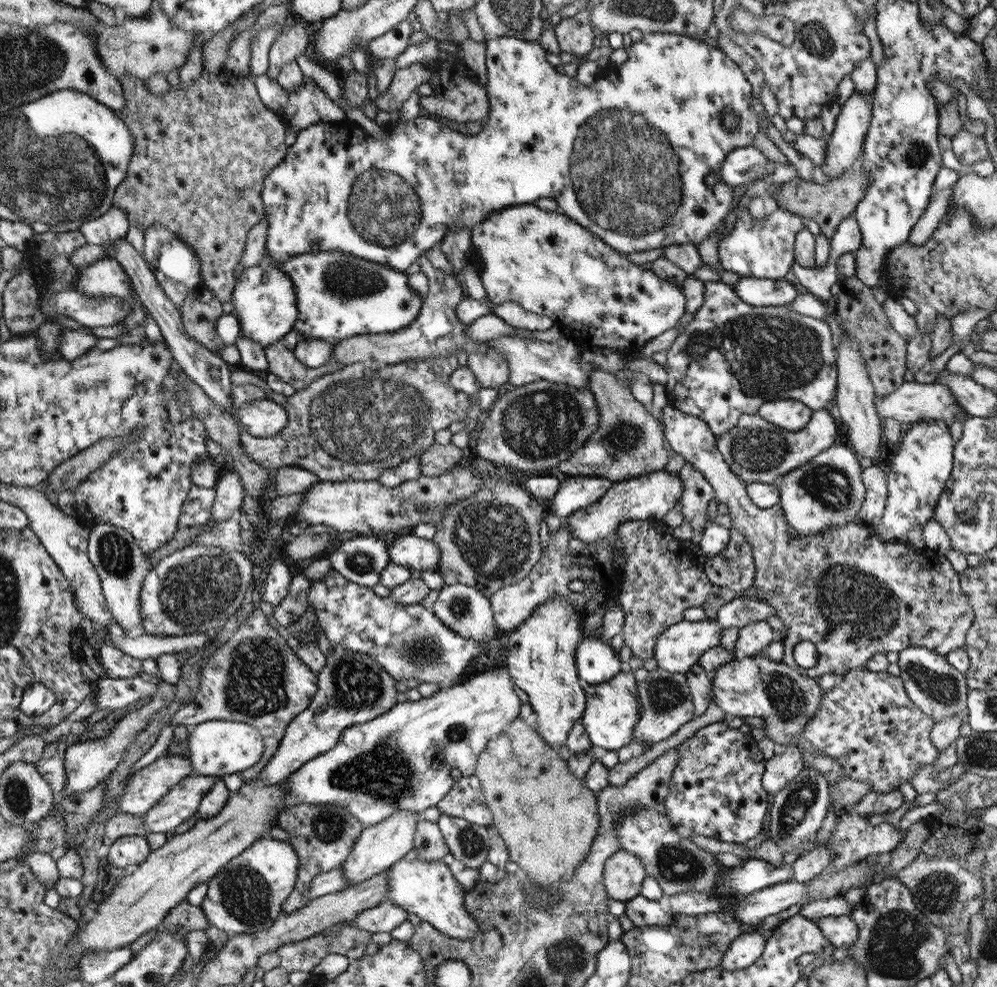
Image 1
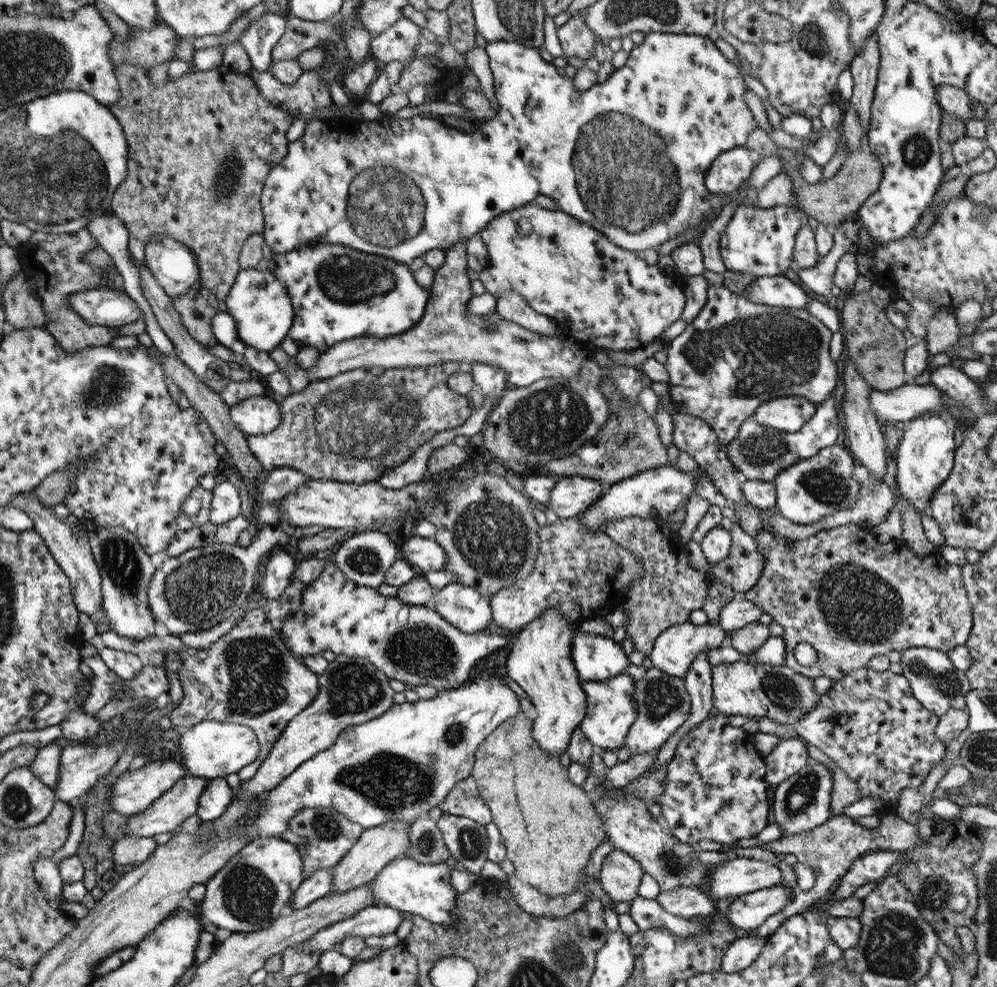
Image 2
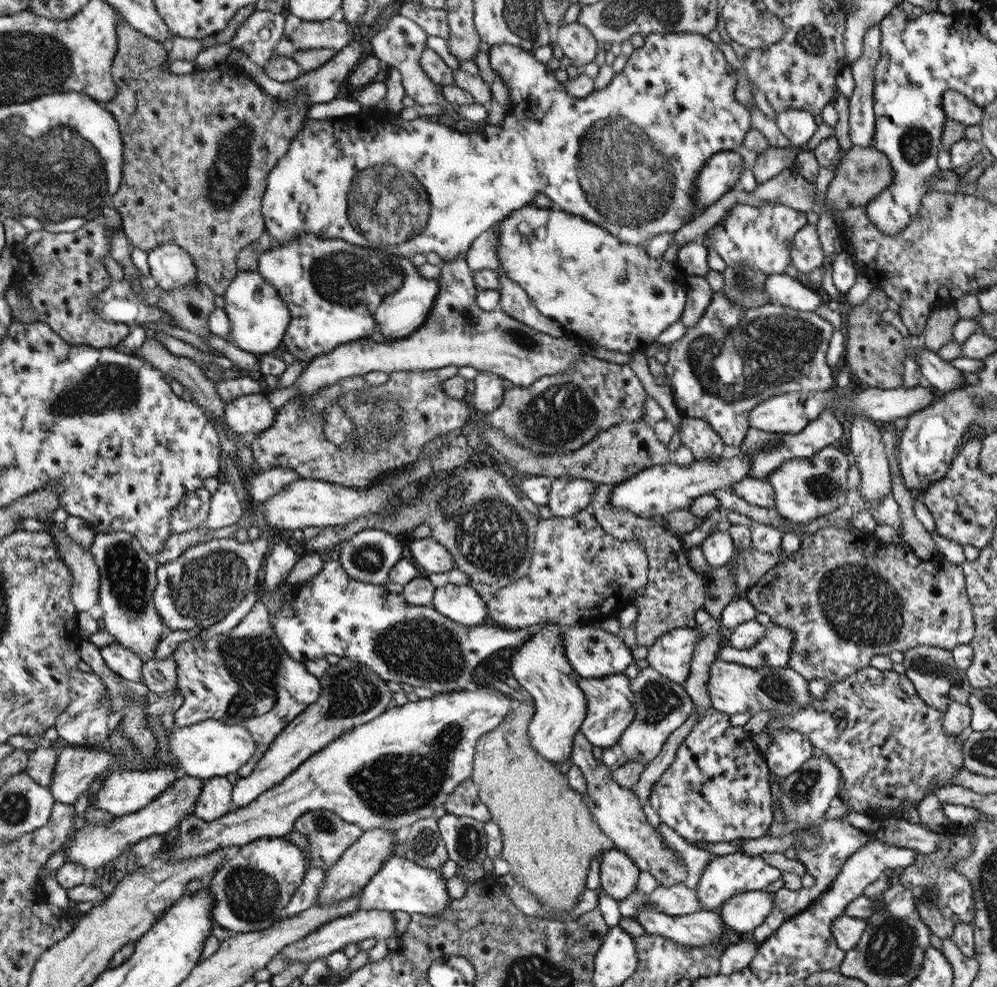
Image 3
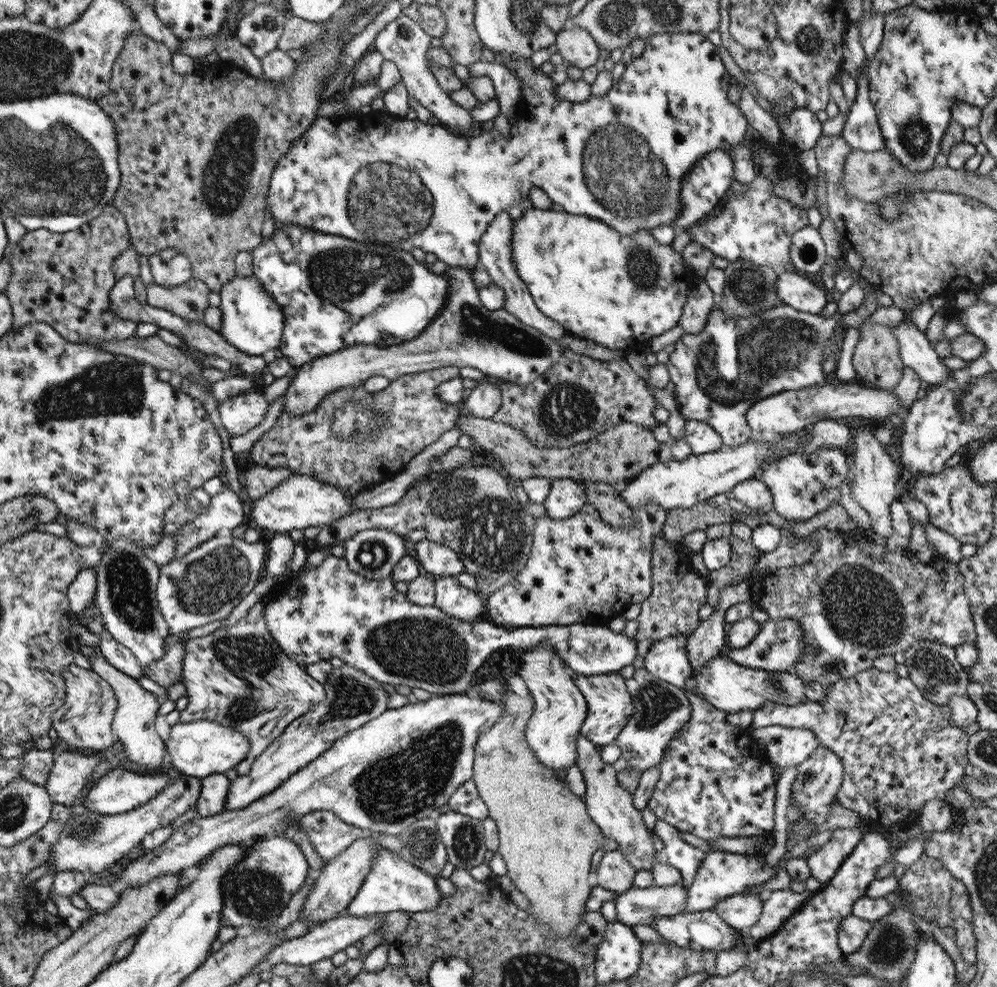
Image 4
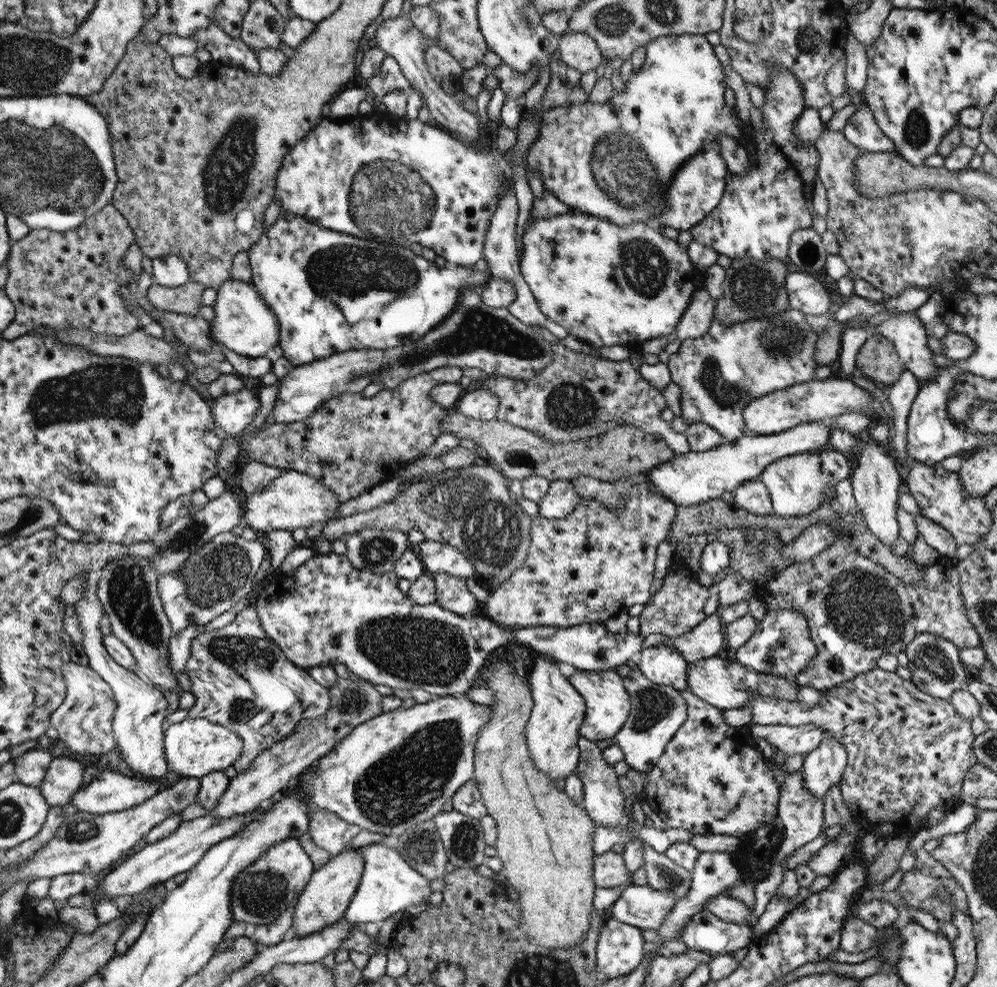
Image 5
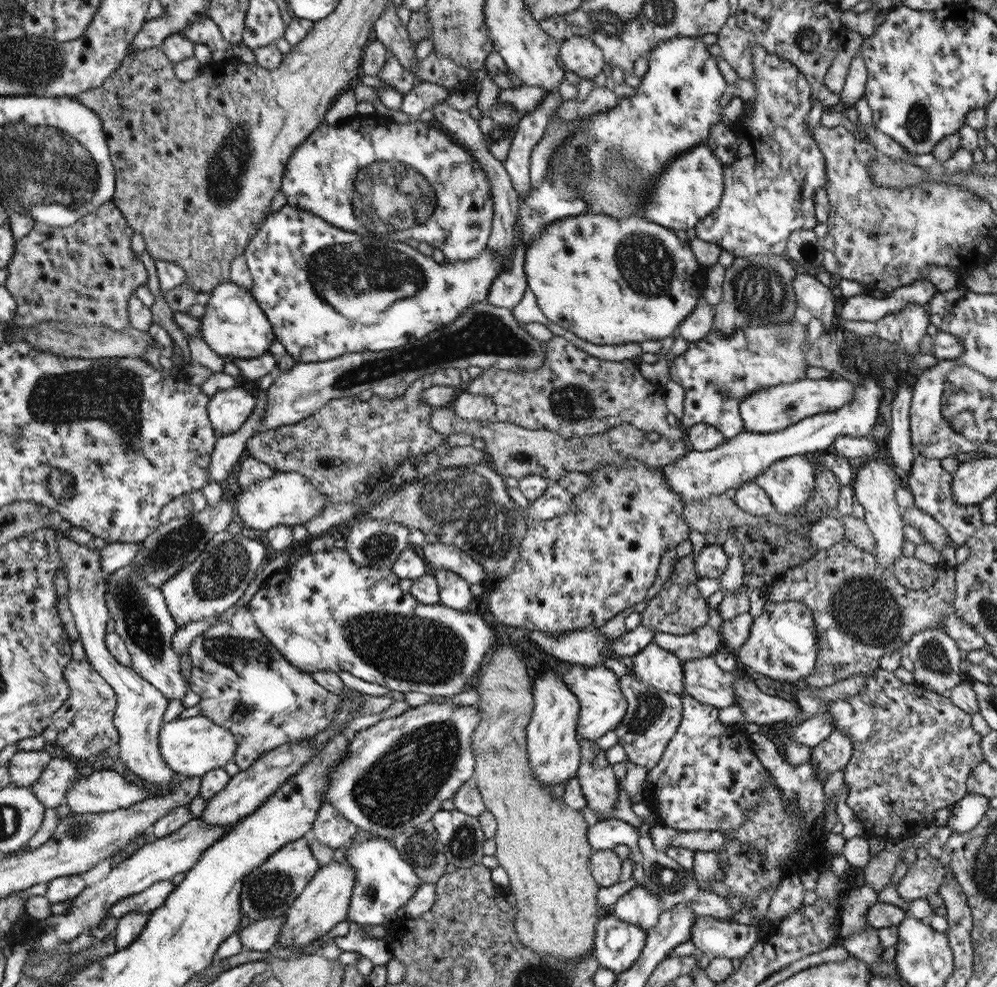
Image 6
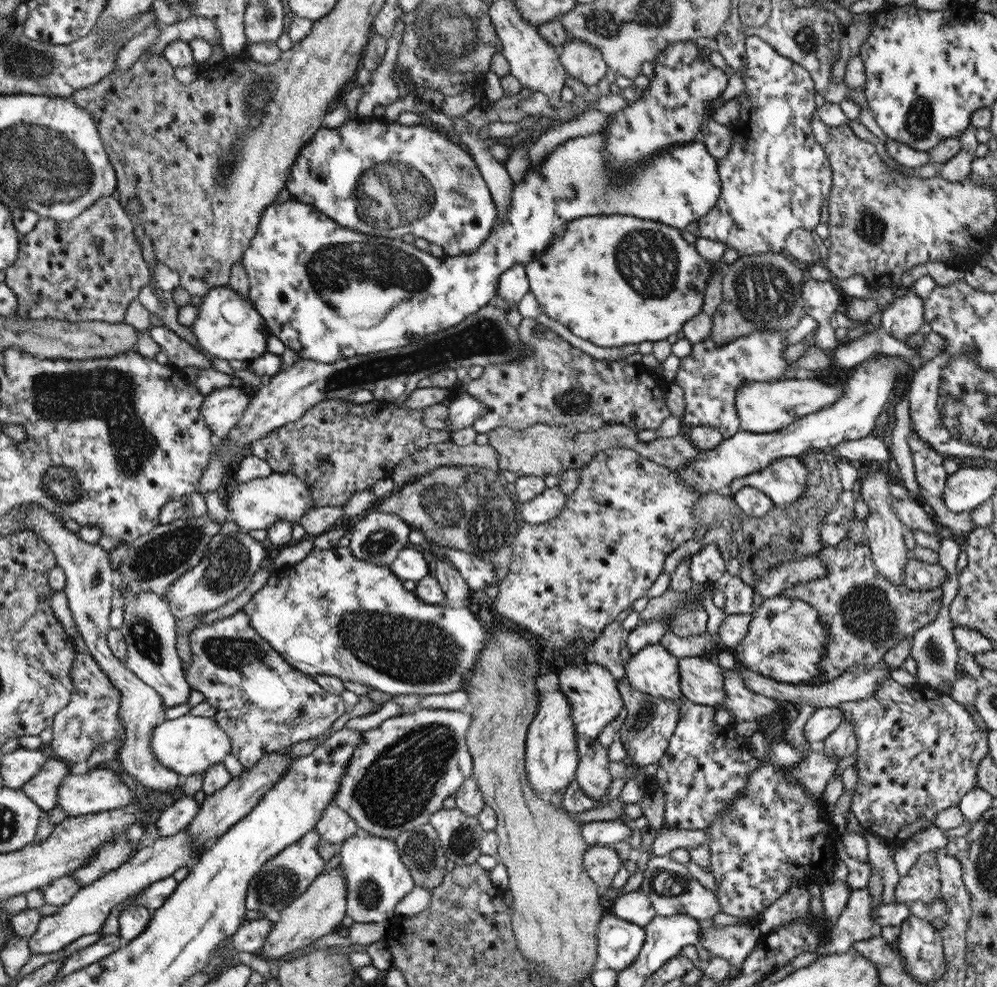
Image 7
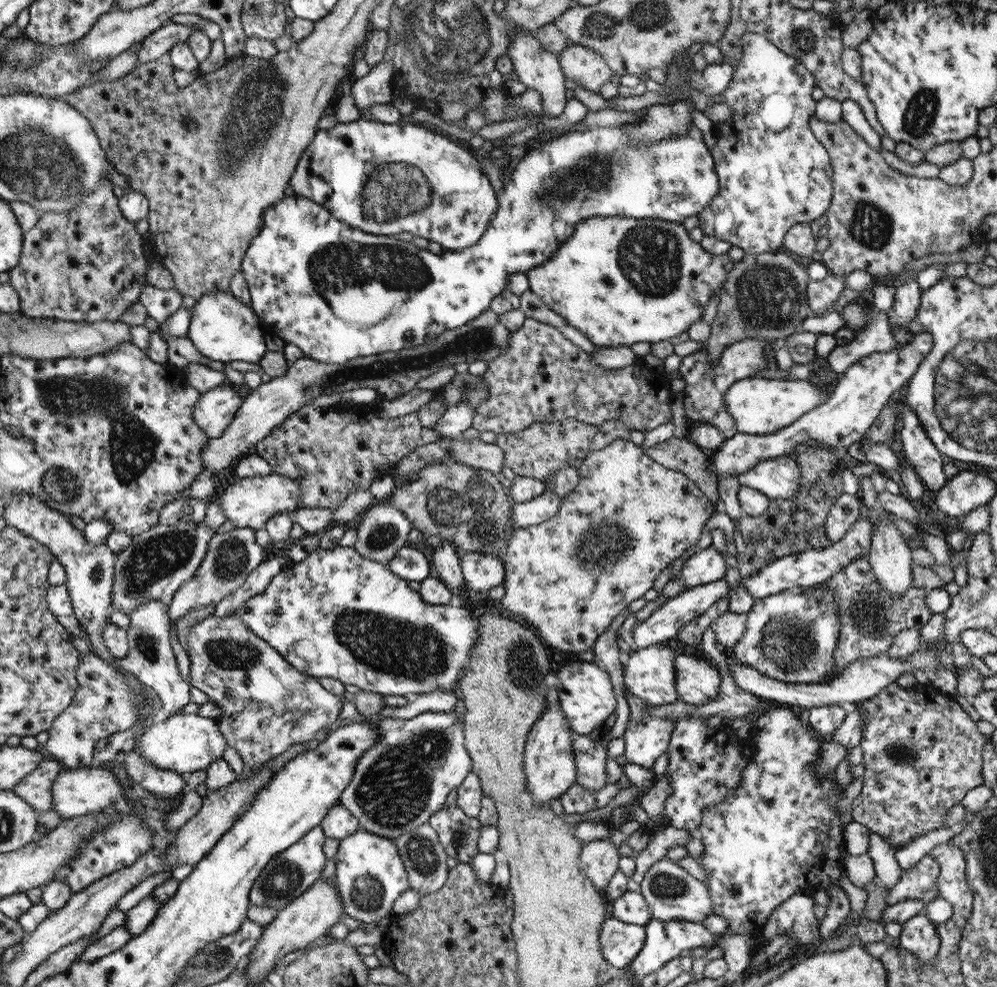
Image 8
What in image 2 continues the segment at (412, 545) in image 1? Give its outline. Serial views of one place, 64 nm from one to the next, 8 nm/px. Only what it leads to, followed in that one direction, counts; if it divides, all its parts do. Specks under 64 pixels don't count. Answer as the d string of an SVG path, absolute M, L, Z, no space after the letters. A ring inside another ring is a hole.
M413 532L405 533L405 539L399 545L398 558L404 559L419 573L439 571L445 565L445 552L434 539L420 538Z

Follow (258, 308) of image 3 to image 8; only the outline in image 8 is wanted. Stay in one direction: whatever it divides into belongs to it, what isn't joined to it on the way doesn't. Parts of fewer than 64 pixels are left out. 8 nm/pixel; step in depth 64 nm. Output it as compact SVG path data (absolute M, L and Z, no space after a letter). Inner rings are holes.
M216 291L200 297L192 308L192 318L187 337L210 360L231 363L233 360L260 362L271 349L261 322L263 319L252 307L246 306L230 292Z

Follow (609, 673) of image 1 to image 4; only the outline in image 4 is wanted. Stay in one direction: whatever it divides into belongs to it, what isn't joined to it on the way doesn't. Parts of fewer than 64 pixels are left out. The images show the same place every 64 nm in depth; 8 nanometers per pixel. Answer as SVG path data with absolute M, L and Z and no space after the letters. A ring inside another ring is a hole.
M328 554L325 561L320 565L320 567L306 569L303 572L303 575L300 575L297 579L288 579L286 582L276 582L272 589L260 600L260 602L265 604L265 614L267 625L271 630L271 634L279 642L282 650L285 651L287 655L293 660L293 662L298 663L301 667L305 668L310 666L310 664L316 664L320 661L330 662L331 658L341 658L345 664L352 666L352 668L358 668L362 672L369 674L371 677L378 679L378 682L384 684L392 684L393 686L398 686L398 684L405 684L410 686L410 688L422 688L422 690L427 690L435 695L447 695L447 694L460 694L465 693L470 686L470 682L477 680L475 673L478 669L484 664L487 658L496 652L501 650L506 646L514 646L516 648L531 648L535 647L540 643L550 643L559 654L559 657L562 658L562 662L568 665L576 674L582 674L584 676L596 676L600 674L608 673L619 673L624 667L632 665L635 658L637 658L637 641L630 640L627 638L624 632L615 633L608 629L605 624L602 625L583 625L583 624L573 624L568 626L535 626L535 627L522 627L522 628L506 628L501 625L496 625L491 620L488 620L486 617L481 619L474 620L472 622L464 622L463 620L458 620L445 612L442 612L435 604L428 606L420 606L410 602L406 596L403 596L401 592L397 591L394 587L395 580L391 576L385 578L384 580L369 580L361 574L356 574L355 571L349 569L349 563L346 562L346 559L342 556L337 556L334 554Z

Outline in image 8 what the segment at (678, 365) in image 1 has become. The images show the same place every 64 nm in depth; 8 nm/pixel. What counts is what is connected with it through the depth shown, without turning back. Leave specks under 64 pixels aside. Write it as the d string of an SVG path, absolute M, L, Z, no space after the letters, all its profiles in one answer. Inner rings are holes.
M763 338L742 339L727 346L714 364L711 363L706 343L700 350L682 357L678 370L682 381L686 381L686 387L682 391L685 397L686 418L693 422L718 428L726 439L733 438L737 434L736 424L734 424L734 418L726 412L724 395L728 393L728 388L734 385L734 382L743 378L756 377L758 370L769 368L763 355L763 350L767 346L769 346L769 341Z

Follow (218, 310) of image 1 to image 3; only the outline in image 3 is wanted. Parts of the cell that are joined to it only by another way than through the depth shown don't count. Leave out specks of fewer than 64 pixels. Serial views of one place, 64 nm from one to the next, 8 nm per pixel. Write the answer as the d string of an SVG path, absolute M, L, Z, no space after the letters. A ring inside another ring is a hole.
M194 279L182 288L162 290L155 287L146 293L150 305L166 310L177 320L177 326L200 336L209 336L208 319L216 308L215 294L209 286Z

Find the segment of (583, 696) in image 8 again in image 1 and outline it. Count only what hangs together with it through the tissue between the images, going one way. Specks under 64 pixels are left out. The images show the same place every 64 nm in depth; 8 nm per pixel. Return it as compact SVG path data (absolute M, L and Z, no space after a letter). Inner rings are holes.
M620 672L607 682L587 684L584 688L586 695L585 711L580 718L586 734L594 746L616 751L633 741L634 727L641 717L641 706L638 700L638 682L634 673Z

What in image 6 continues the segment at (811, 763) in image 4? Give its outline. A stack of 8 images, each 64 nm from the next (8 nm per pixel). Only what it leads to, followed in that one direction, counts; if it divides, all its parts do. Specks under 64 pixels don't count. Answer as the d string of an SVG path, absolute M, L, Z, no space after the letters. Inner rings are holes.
M835 730L817 744L811 750L811 763L817 768L817 776L825 782L836 770L844 770L852 756L851 748L851 740L841 730Z

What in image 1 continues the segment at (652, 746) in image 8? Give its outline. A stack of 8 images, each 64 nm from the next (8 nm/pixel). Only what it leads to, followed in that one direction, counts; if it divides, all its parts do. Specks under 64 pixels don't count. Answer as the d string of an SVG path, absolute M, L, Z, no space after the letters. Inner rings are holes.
M656 668L650 672L645 681L638 682L638 700L641 706L641 717L634 727L633 740L640 745L646 742L657 742L670 738L687 722L693 719L695 706L689 692L688 677L682 674L666 672Z

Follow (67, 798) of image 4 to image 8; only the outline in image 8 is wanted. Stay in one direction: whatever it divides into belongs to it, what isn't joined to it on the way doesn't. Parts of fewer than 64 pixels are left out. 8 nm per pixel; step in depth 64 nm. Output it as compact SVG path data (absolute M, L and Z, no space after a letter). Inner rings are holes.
M43 760L37 770L23 778L21 784L16 785L13 791L18 797L24 799L37 813L52 809L53 784L66 768L61 762Z

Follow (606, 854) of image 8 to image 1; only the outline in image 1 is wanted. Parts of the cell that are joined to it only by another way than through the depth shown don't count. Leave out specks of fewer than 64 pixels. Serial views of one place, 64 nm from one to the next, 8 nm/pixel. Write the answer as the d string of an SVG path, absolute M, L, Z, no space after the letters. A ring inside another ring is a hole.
M621 848L606 859L603 873L604 890L609 899L626 903L640 895L646 876L644 864L640 859Z

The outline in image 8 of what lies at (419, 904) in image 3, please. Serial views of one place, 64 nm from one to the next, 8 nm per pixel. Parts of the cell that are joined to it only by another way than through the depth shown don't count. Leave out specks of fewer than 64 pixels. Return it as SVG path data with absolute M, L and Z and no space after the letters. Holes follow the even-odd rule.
M357 831L340 841L338 852L332 859L336 864L332 884L340 894L344 914L352 919L371 923L392 915L394 901L410 889L402 858L391 839Z

